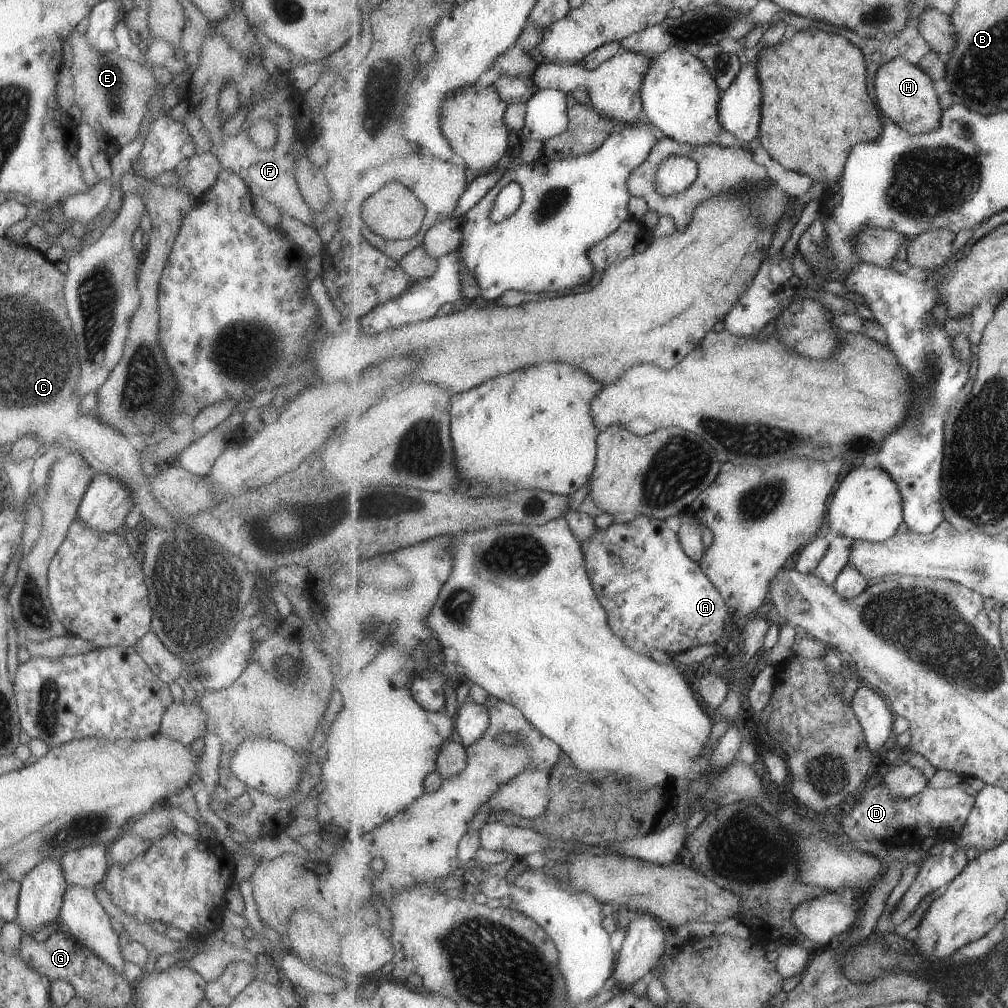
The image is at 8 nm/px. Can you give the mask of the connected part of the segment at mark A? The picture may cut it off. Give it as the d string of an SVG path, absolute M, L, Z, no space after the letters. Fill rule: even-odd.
M642 515L627 523L615 520L605 530L598 529L592 538L585 540L583 549L590 578L593 579L601 604L609 612L615 634L634 650L643 655L664 650L673 656L702 644L713 644L718 652L726 648L730 640L730 634L726 635L726 624L738 621L723 592L706 574L701 563L686 552L681 535L668 526L666 519Z

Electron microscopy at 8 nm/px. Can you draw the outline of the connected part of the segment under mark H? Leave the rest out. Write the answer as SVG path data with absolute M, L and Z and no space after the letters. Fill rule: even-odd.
M896 57L878 71L876 84L876 100L883 114L892 117L910 134L931 133L944 125L945 110L940 106L940 96L934 88L934 79L922 66L914 66L904 57Z

